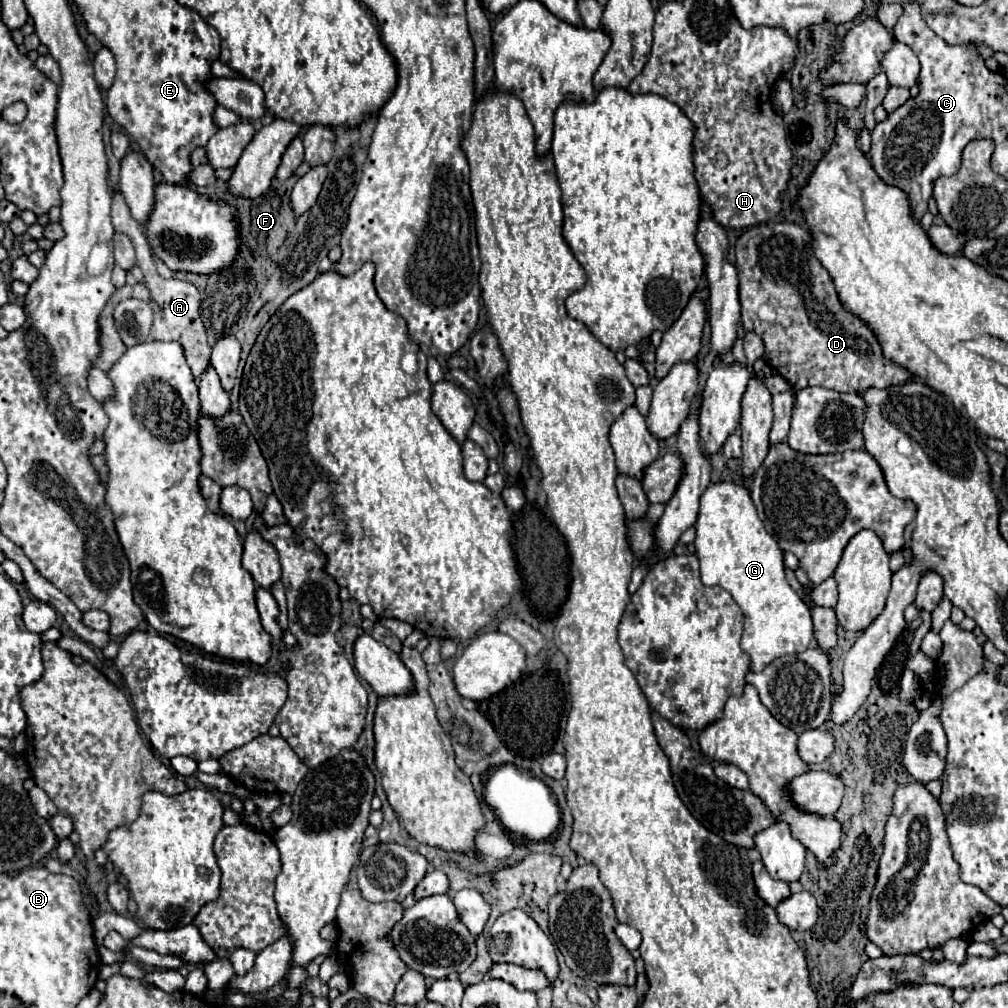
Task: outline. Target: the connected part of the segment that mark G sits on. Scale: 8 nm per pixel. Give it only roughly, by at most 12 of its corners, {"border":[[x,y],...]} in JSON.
{"border":[[750,492],[700,498],[704,586],[744,612],[752,670],[804,652],[810,608]]}

